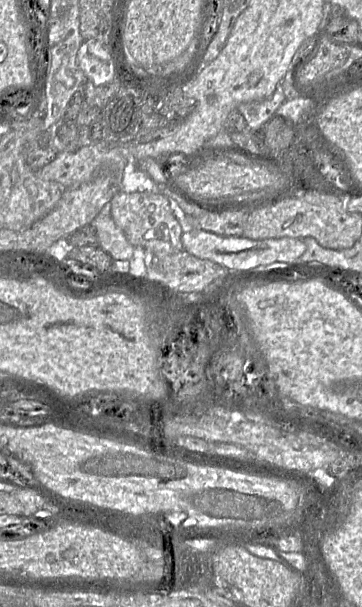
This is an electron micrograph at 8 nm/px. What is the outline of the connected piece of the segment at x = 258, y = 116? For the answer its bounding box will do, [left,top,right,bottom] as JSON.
[238,81,285,134]

